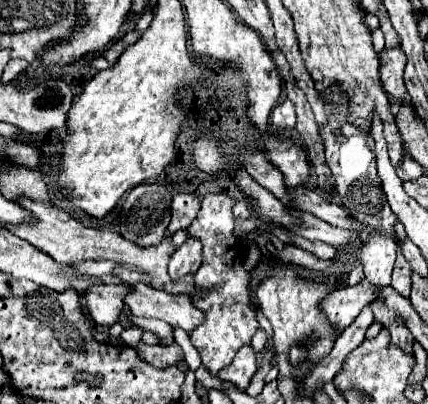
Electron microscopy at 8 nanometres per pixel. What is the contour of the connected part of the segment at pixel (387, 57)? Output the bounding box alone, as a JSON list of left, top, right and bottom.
[381,45,411,103]

